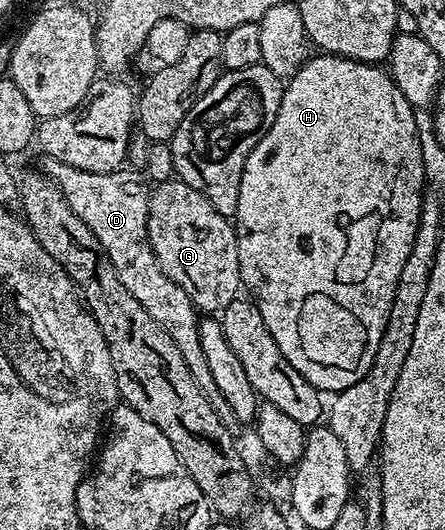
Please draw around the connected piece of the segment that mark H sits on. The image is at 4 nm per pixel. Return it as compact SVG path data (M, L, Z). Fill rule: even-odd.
M320 52L315 56L309 57L298 73L287 79L278 116L274 116L274 124L270 124L270 128L262 136L262 140L258 140L254 152L250 152L246 160L234 225L243 289L249 290L247 293L251 301L255 302L258 312L262 312L262 320L266 328L270 328L274 344L282 348L282 356L286 356L286 360L290 360L290 364L298 368L300 375L310 385L321 392L339 392L362 380L370 364L374 364L374 352L378 352L378 340L382 340L382 332L390 316L390 304L394 300L394 288L398 288L398 276L402 276L406 256L410 256L410 248L414 248L426 181L422 146L415 127L416 110L399 90L389 71L370 62L356 62L353 58L344 58L341 54Z

